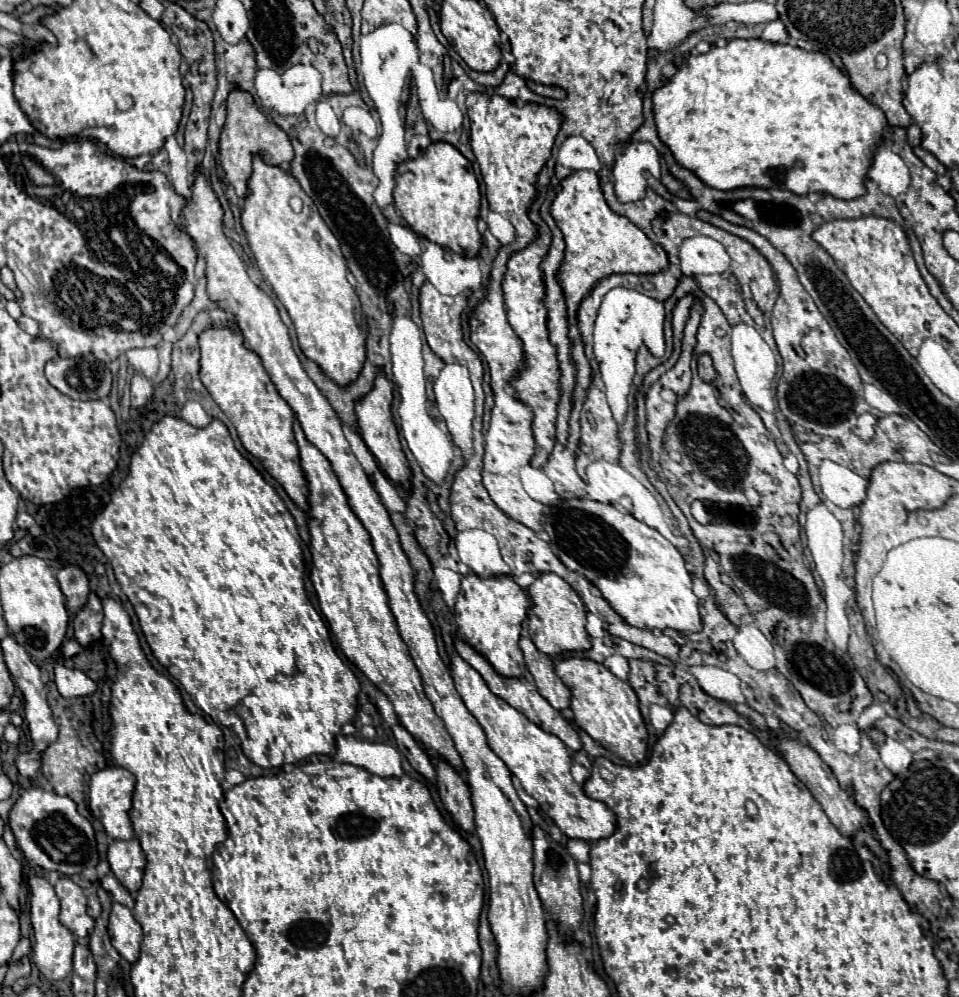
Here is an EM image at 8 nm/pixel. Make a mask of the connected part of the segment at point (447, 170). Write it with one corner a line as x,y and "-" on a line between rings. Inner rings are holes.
432,141
416,159
406,159
396,167
394,175
394,207
402,213
412,231
452,249
476,257
482,237
476,229
480,209
480,187
472,171
472,163
446,141

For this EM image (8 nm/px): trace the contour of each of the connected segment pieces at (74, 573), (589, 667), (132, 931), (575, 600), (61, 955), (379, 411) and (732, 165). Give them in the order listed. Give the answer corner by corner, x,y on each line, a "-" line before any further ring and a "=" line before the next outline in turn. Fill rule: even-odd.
66,565
58,571
58,583
60,583
60,589
66,597
66,605
72,613
78,613
86,601
88,601
88,595
90,595
90,587
88,587
88,577
86,573
76,567
76,565
=
576,657
558,661
556,675
572,691
570,709
574,713
574,723
580,729
584,729
596,743
616,753
620,759
628,761
630,765
638,765
646,759
648,731
640,715
638,697
626,681
614,677
604,665
596,661
576,659
=
112,905
110,911
110,923
108,923
108,935
112,939
112,945
116,951
130,963
138,961
140,955
140,941
142,941
142,927
134,919
132,911
124,905
=
540,573
536,581
526,589
532,607
528,611
528,631
534,645
546,655
558,655
566,651
590,649
590,635
586,633
586,609
578,593
558,575
=
32,875
26,879
28,889
30,889
30,921
32,921
32,929
34,929
34,945
32,945
32,955
34,955
34,963
40,969
40,973
48,979
48,981
60,981
70,977
72,973
72,953
74,953
74,945
76,939
74,935
58,921
58,913
60,913
60,901
56,897
54,887
38,875
=
378,373
376,381
374,381
372,393
368,393
360,401
356,401
356,415
358,415
358,421
360,421
360,437
366,443
366,447
372,451
372,455
378,459
380,469
392,481
408,485
410,469
408,469
408,461
406,461
406,455
404,455
400,439
398,439
398,429
394,425
392,411
390,411
390,405
392,405
392,387
394,387
392,381
388,381
384,377
384,373
=
730,39
726,45
718,47
712,45
708,53
702,55
688,55
686,63
676,69
676,73
654,91
654,121
658,129
660,141
670,147
674,159
684,169
690,169
704,185
712,189
732,191
742,187
756,187
756,189
788,189
796,195
808,195
808,193
828,193
834,197
860,197
864,195
864,177
868,173
868,165
872,163
874,145
882,139
882,131
886,127
884,113
872,105
868,99
864,99
850,83
846,75
840,73
840,69
830,61
828,55
820,51
804,51
800,47
784,45
784,43
770,43
764,39

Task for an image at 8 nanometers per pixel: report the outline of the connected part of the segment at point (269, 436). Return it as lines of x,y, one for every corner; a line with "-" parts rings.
228,327
208,329
200,335
200,379
218,407
226,413
232,425
238,431
238,437
246,451
254,455
264,469
284,487
288,497
304,511
310,511
308,505
308,481
300,467
300,451
294,439
292,423
294,413
290,405
278,395
274,383
270,381
262,361
256,353
244,347
240,333
232,333

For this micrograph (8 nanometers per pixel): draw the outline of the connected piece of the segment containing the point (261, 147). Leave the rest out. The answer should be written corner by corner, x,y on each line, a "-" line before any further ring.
236,91
236,93
232,93
232,97
228,97
228,117
226,117
226,125
220,135
220,163
226,171
230,185
234,187
236,195
242,199
250,193
248,179
252,173
254,155
260,155
262,161
268,165
284,167
292,161
294,151
292,151
288,135
278,125
274,125
266,119
266,115
256,107
252,95

